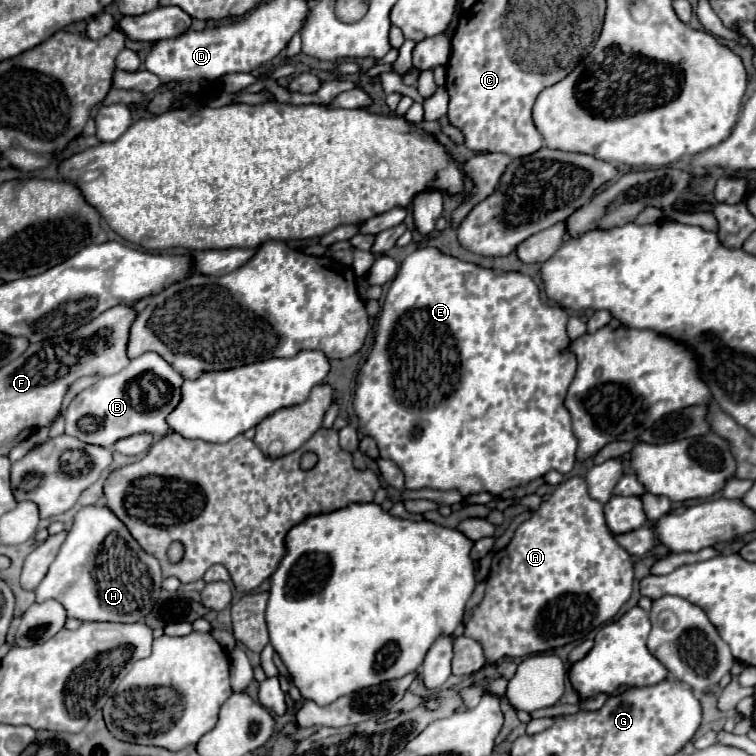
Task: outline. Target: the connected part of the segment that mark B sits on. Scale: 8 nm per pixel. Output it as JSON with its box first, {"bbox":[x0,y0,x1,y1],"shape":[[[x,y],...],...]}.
{"bbox":[64,353,184,447],"shape":[[[158,353],[136,357],[120,373],[100,379],[74,397],[74,401],[64,411],[66,433],[82,439],[84,443],[94,443],[100,447],[112,447],[116,441],[136,433],[164,437],[170,433],[166,417],[180,403],[182,383],[184,377],[178,375]]]}

